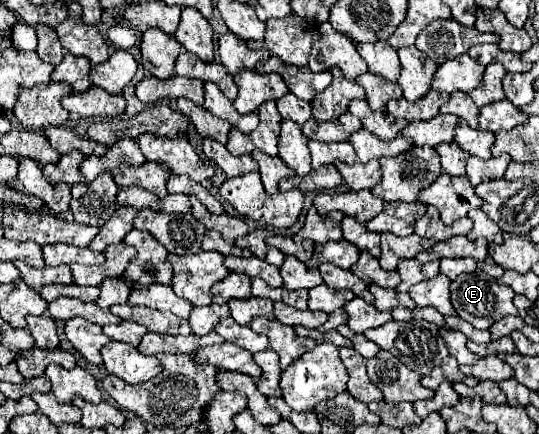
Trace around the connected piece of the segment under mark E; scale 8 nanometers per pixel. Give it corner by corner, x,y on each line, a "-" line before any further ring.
483,271
475,273
463,273
451,283
451,303
457,311
457,315
465,321
469,321
475,329
489,329
495,321
507,317
507,315
517,315
517,309
513,305
513,295
515,291
507,285
497,283
491,275

